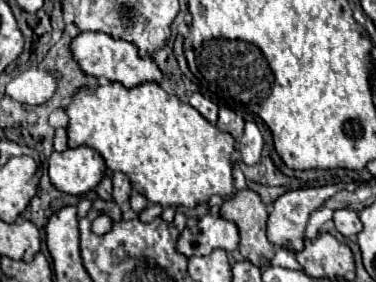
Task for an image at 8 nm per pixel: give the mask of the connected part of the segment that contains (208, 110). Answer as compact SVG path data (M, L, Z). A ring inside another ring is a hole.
M195 92L192 97L190 97L190 105L204 117L208 119L212 125L216 125L216 119L218 119L218 107L212 103L212 100L200 92Z

